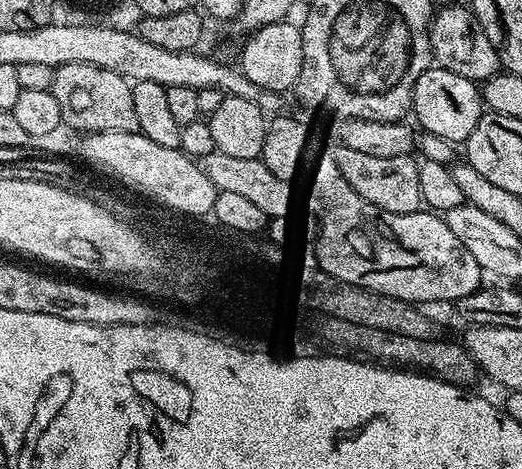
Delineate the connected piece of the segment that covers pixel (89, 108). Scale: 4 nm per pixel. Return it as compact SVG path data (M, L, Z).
M69 63L53 68L50 92L60 104L63 124L75 127L78 133L103 131L104 133L128 133L138 131L135 106L132 105L132 87L129 79L112 73L112 69L100 69L87 63Z

